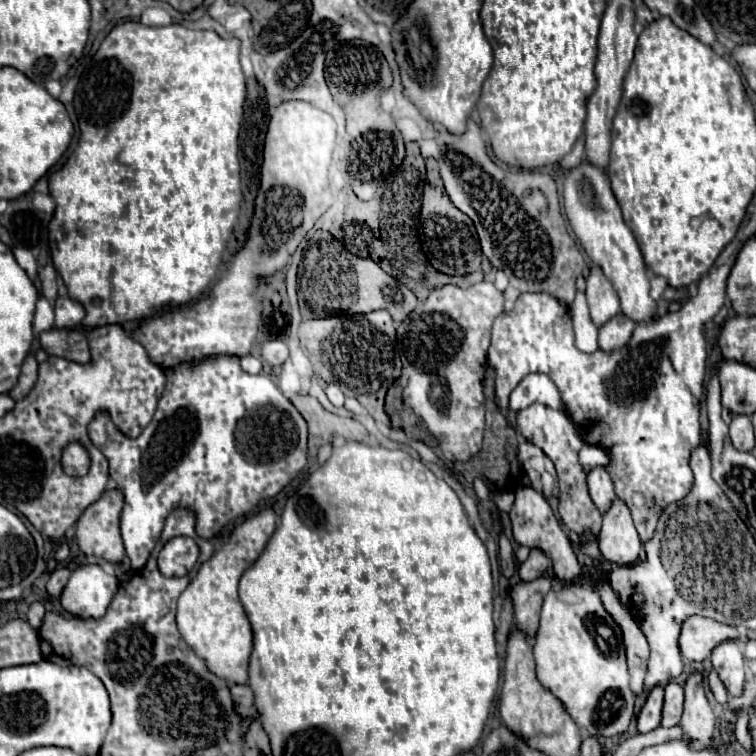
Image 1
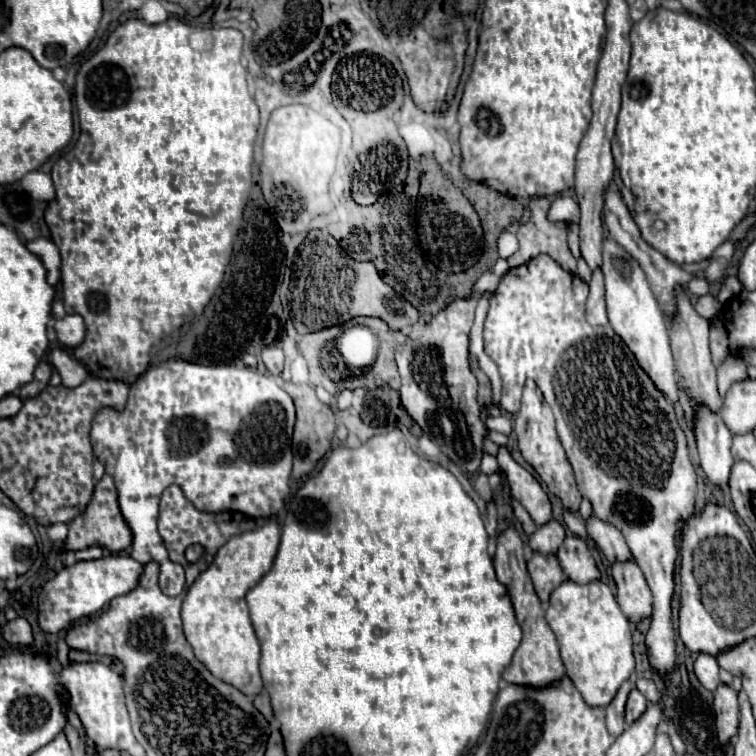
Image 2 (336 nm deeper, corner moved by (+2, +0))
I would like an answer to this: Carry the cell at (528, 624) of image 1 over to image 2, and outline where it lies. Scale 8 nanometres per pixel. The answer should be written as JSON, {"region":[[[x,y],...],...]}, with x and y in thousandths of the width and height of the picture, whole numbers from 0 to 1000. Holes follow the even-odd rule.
{"region":[[[705,730],[702,741],[697,743],[697,751],[700,751],[700,759],[702,759],[702,767],[708,772],[708,783],[710,788],[724,796],[729,783],[745,770],[745,754],[739,749],[739,741],[734,733],[726,733],[726,735],[718,735],[713,730]]]}

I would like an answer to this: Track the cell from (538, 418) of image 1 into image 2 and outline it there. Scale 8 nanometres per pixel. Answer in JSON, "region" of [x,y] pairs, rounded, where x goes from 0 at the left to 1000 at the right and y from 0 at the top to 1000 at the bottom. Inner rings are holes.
{"region":[[[705,503],[694,505],[689,542],[681,550],[679,570],[684,575],[685,593],[689,595],[689,603],[694,606],[694,611],[702,614],[705,622],[716,630],[716,635],[724,640],[726,651],[739,656],[745,669],[753,672],[758,680],[763,680],[771,656],[763,648],[758,619],[755,619],[755,614],[753,614],[753,608],[750,608],[750,603],[747,603],[747,598],[739,587],[739,579],[737,579],[737,571],[734,571],[731,545],[724,537],[724,532],[718,529],[718,521],[713,519],[713,513]]]}

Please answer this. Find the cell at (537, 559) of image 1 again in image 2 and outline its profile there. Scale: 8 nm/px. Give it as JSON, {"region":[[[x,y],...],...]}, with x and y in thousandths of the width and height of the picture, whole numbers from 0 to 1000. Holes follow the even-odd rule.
{"region":[[[726,688],[724,693],[713,696],[713,701],[700,709],[700,722],[716,733],[734,733],[739,720],[747,714],[747,698],[737,688]]]}

